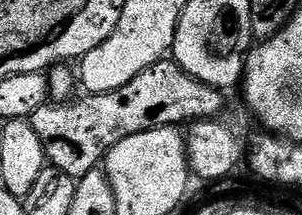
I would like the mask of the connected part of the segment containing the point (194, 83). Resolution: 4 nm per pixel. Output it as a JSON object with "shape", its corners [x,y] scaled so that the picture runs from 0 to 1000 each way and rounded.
{"shape":[[[543,274],[507,293],[507,312],[467,330],[467,349],[414,386],[414,405],[358,433],[308,433],[268,451],[232,479],[159,479],[123,498],[123,516],[109,516],[109,535],[96,549],[109,609],[123,609],[123,647],[136,647],[136,684],[149,702],[159,753],[179,781],[215,795],[215,814],[252,833],[318,786],[351,735],[354,707],[427,628],[526,600],[536,581],[606,591],[623,572],[722,549],[735,530],[725,521],[738,507],[742,437],[699,395],[639,367],[576,274]]]}

